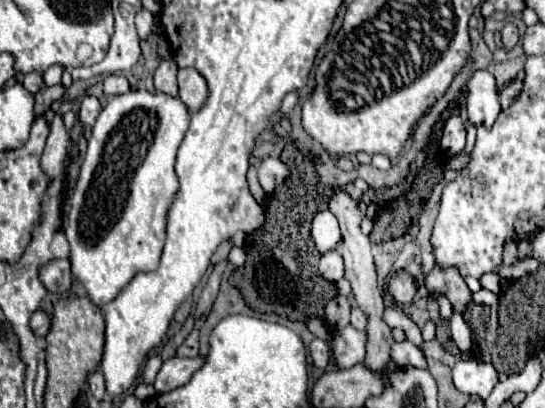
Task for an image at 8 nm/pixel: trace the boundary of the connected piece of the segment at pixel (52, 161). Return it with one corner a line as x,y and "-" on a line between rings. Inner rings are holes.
54,114
52,122
50,122
50,136
42,154
42,168
44,172
54,180
62,174
62,162
66,160
66,150
68,150
68,140
70,134
64,126
62,114

